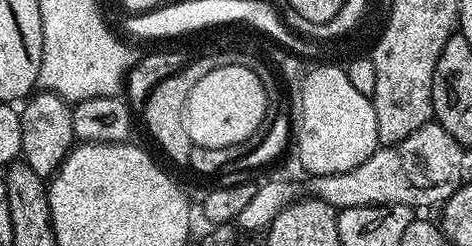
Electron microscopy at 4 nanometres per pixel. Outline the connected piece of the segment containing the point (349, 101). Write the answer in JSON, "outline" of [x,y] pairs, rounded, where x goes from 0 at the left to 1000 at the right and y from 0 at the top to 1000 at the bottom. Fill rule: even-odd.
{"outline":[[[727,268],[669,272],[642,309],[638,467],[623,516],[623,598],[655,715],[733,703],[797,618],[805,581],[792,427],[782,390],[742,346]]]}

